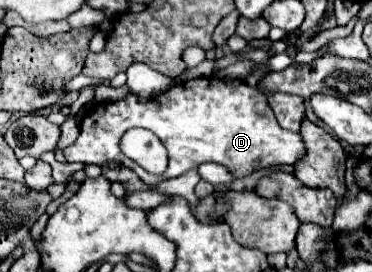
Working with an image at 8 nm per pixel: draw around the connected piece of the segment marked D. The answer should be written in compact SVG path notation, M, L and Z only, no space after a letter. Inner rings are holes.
M191 79L185 85L173 85L168 91L158 95L156 99L157 101L139 103L137 95L131 93L123 101L107 101L107 103L99 103L99 105L91 107L81 121L81 133L79 133L77 141L63 149L65 159L69 163L81 161L81 163L87 163L87 165L91 165L91 163L101 165L101 163L107 163L107 161L117 161L117 163L133 169L147 185L157 185L165 179L179 177L181 173L189 171L189 169L197 169L201 163L207 163L207 161L223 165L227 171L231 171L231 175L235 179L241 179L241 177L247 177L247 175L251 175L253 171L259 171L259 169L273 169L273 167L281 167L281 165L293 167L297 161L301 161L305 157L307 147L305 147L301 133L293 133L293 131L279 127L269 103L267 103L267 97L261 91L249 87L245 81L239 81L239 79L233 79L233 81ZM131 127L143 127L143 129L153 131L161 139L161 143L167 147L169 167L163 175L147 173L143 167L139 167L135 161L127 159L121 153L119 139Z

